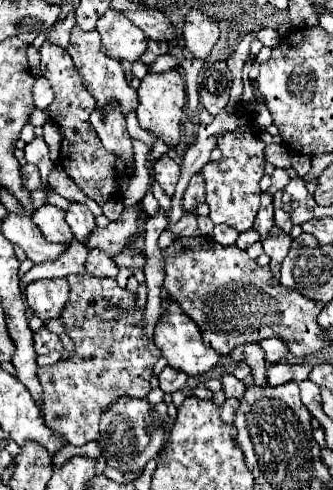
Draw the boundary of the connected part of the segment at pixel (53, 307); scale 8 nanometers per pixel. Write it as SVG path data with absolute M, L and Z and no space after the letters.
M65 277L39 279L25 287L25 297L31 311L43 321L47 321L51 317L61 315L69 299L69 283Z

